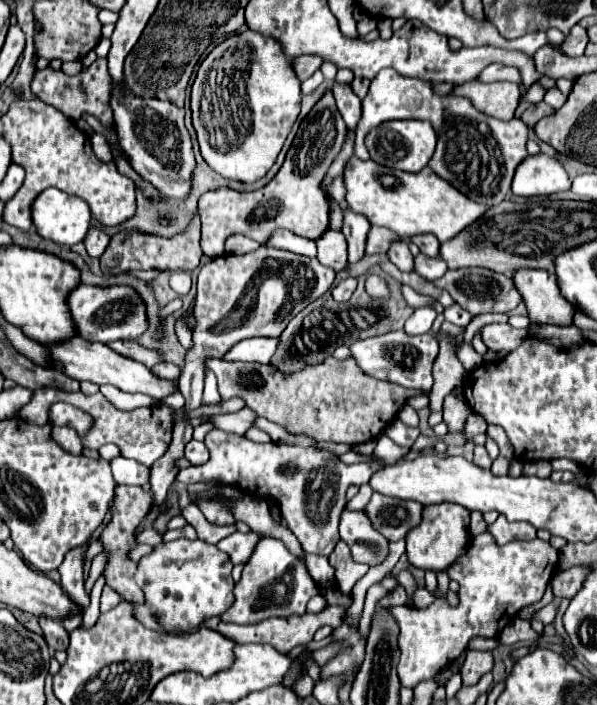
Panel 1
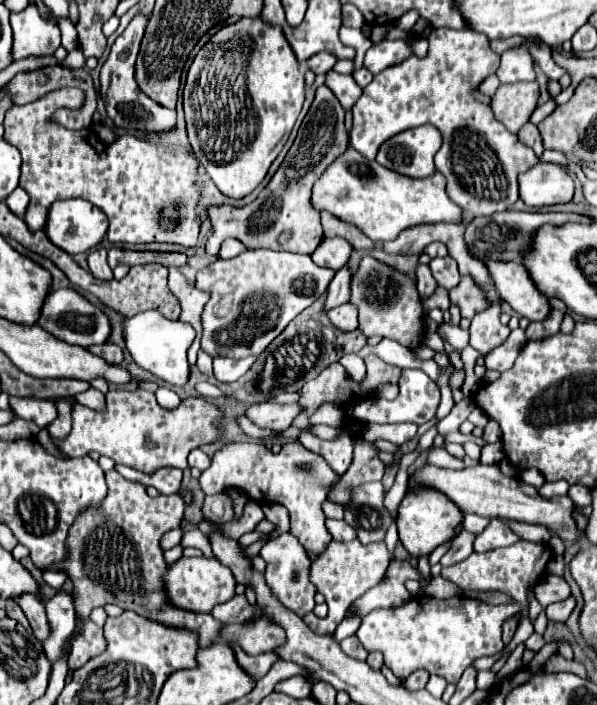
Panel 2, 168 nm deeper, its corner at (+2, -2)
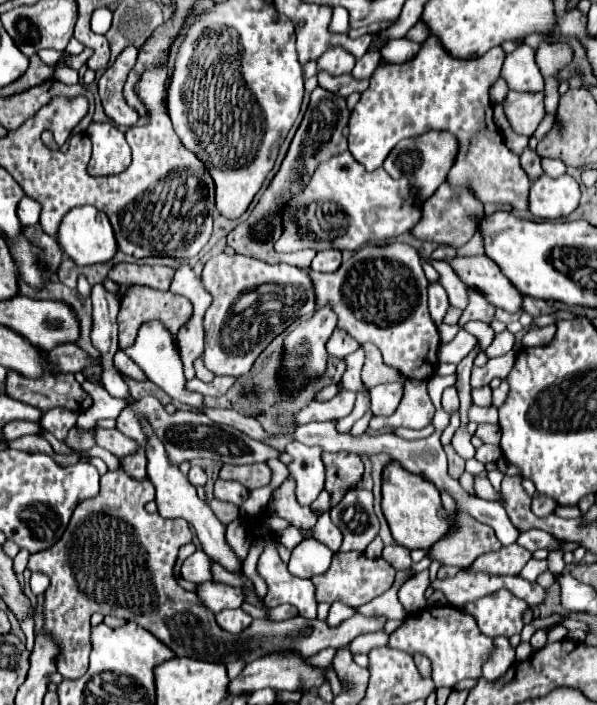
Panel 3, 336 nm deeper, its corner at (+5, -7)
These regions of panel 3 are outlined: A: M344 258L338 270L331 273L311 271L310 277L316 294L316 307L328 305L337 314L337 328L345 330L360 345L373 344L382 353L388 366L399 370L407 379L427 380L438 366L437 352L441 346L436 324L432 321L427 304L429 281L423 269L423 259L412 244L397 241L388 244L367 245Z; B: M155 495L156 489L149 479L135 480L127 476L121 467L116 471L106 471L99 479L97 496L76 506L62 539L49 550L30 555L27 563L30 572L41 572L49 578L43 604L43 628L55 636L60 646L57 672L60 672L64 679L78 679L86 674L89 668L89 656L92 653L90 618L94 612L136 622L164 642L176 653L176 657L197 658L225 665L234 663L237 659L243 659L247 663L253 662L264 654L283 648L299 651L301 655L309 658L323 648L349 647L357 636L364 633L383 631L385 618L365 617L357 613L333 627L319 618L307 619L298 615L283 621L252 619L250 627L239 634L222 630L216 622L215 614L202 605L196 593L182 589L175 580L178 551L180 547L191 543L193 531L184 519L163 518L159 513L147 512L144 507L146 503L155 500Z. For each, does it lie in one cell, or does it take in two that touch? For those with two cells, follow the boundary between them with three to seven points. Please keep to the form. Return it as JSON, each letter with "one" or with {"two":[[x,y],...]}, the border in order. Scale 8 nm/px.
{"A":"one","B":"one"}

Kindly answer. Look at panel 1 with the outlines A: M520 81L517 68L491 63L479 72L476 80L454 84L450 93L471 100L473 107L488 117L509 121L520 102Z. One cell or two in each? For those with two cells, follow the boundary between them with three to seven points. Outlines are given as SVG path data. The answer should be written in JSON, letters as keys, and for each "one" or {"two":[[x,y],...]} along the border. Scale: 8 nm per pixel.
{"A":{"two":[[476,80],[478,79],[482,82],[501,80],[518,84]]}}

